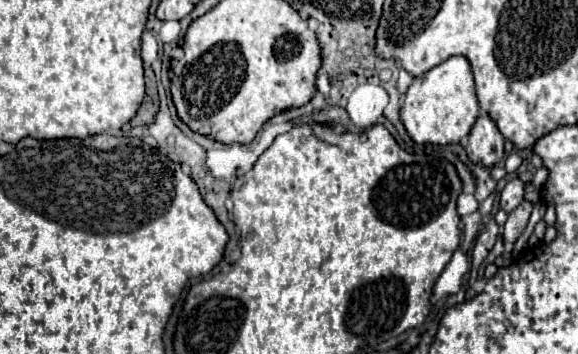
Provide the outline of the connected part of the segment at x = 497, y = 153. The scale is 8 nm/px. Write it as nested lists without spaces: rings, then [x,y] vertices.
[[[481,114],[473,124],[467,146],[465,146],[469,158],[477,164],[491,168],[503,160],[505,156],[503,146],[505,146],[505,140],[499,128],[495,128],[495,122],[487,114]]]

